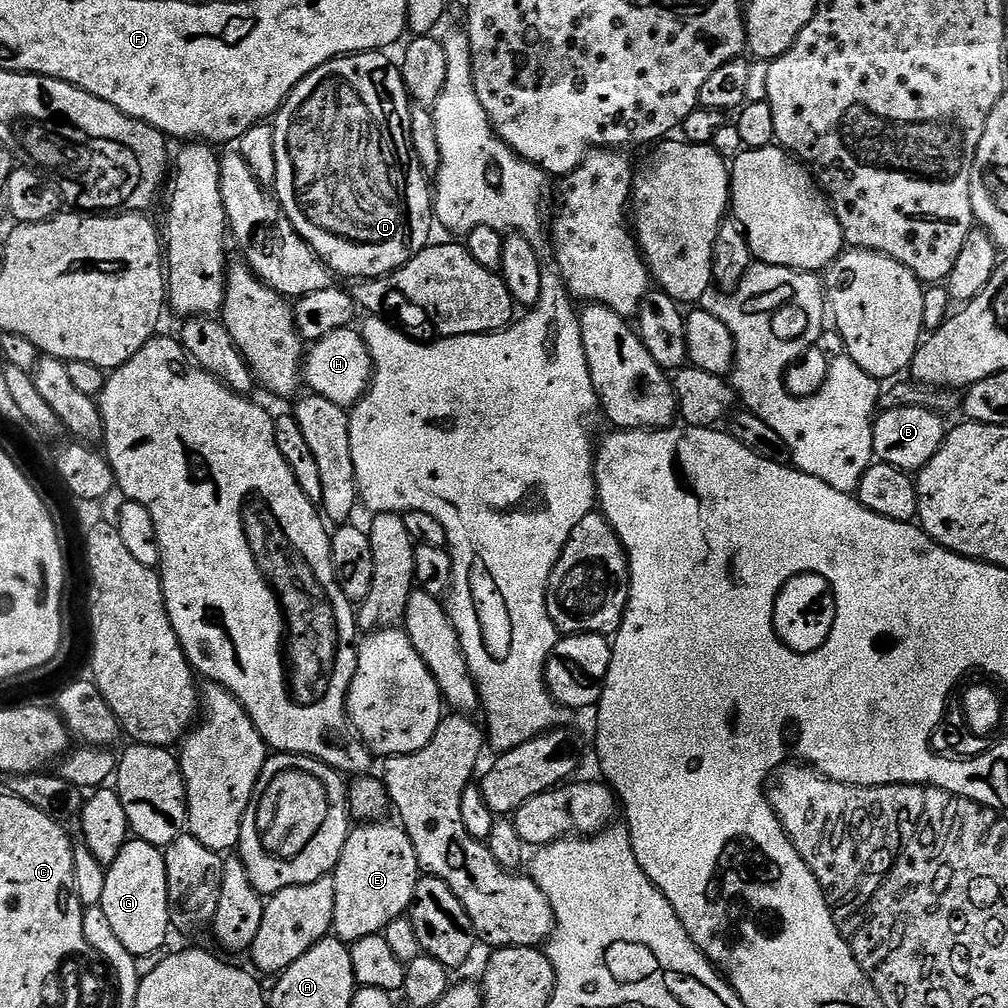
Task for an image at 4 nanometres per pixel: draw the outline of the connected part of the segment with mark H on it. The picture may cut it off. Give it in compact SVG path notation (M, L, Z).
M355 327L336 328L334 334L326 334L326 338L315 341L307 349L302 365L302 380L308 384L315 395L330 398L345 410L351 409L359 402L372 384L372 355L366 346L363 335L355 332Z

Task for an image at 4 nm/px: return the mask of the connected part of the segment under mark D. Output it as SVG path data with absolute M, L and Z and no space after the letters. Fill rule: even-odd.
M358 52L350 56L339 56L336 60L326 62L310 73L286 98L280 111L274 117L274 162L276 163L276 183L274 195L284 209L284 215L298 230L298 234L312 249L318 253L320 259L326 261L337 277L352 276L353 281L378 280L397 272L414 254L428 247L433 239L434 229L434 192L430 187L429 177L420 169L420 164L412 154L412 139L408 136L408 127L412 117L413 105L404 79L400 73L397 61L391 60L388 54L379 52Z

